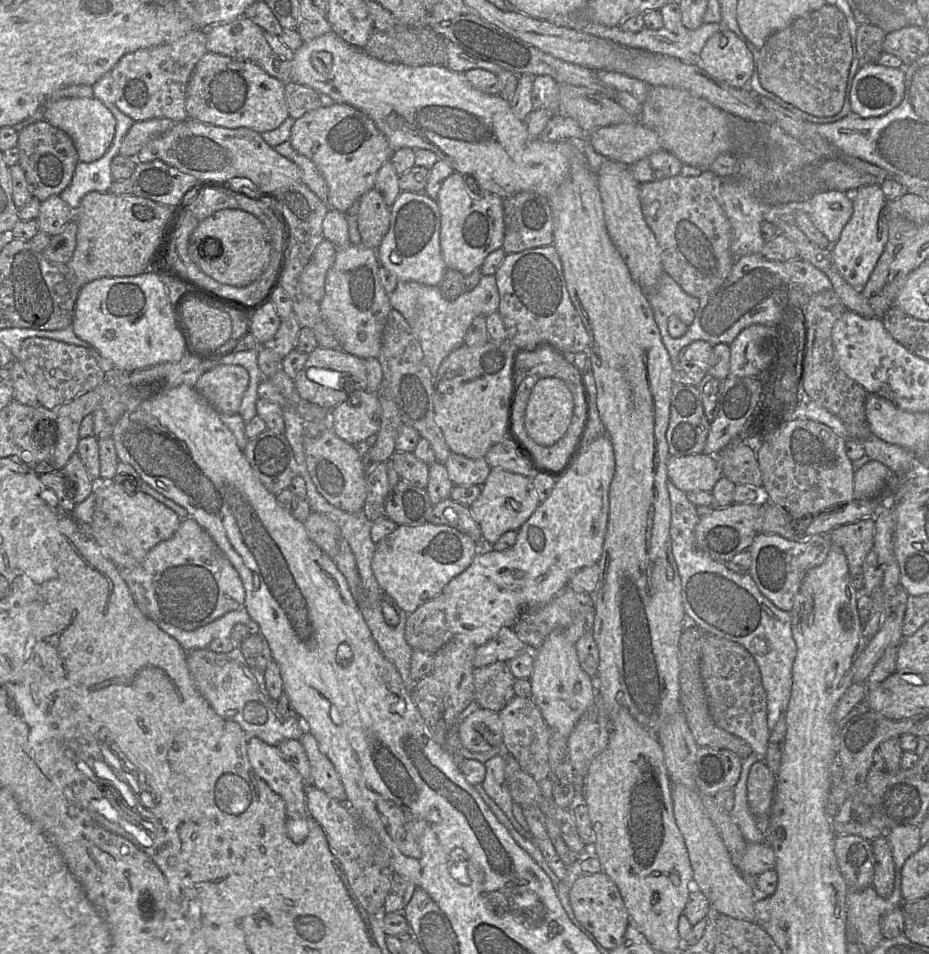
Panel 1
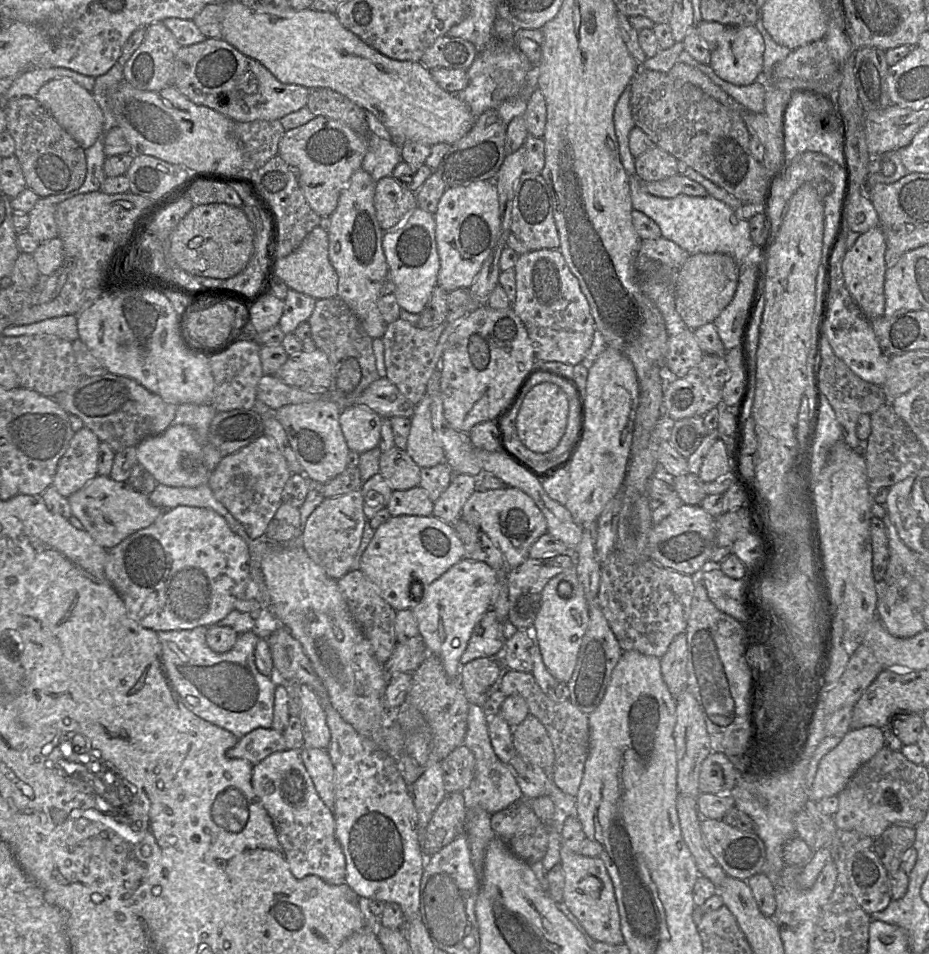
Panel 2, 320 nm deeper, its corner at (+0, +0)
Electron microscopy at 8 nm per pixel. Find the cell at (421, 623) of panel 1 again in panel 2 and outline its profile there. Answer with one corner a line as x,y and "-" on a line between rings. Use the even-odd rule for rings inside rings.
420,635
409,639
405,643
397,642
393,653
383,665
388,682
397,673
413,673
428,653
428,649

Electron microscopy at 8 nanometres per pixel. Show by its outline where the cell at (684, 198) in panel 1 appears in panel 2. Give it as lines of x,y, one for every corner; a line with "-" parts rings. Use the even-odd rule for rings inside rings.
656,145
634,160
635,174
641,181
659,181
678,174
679,160

